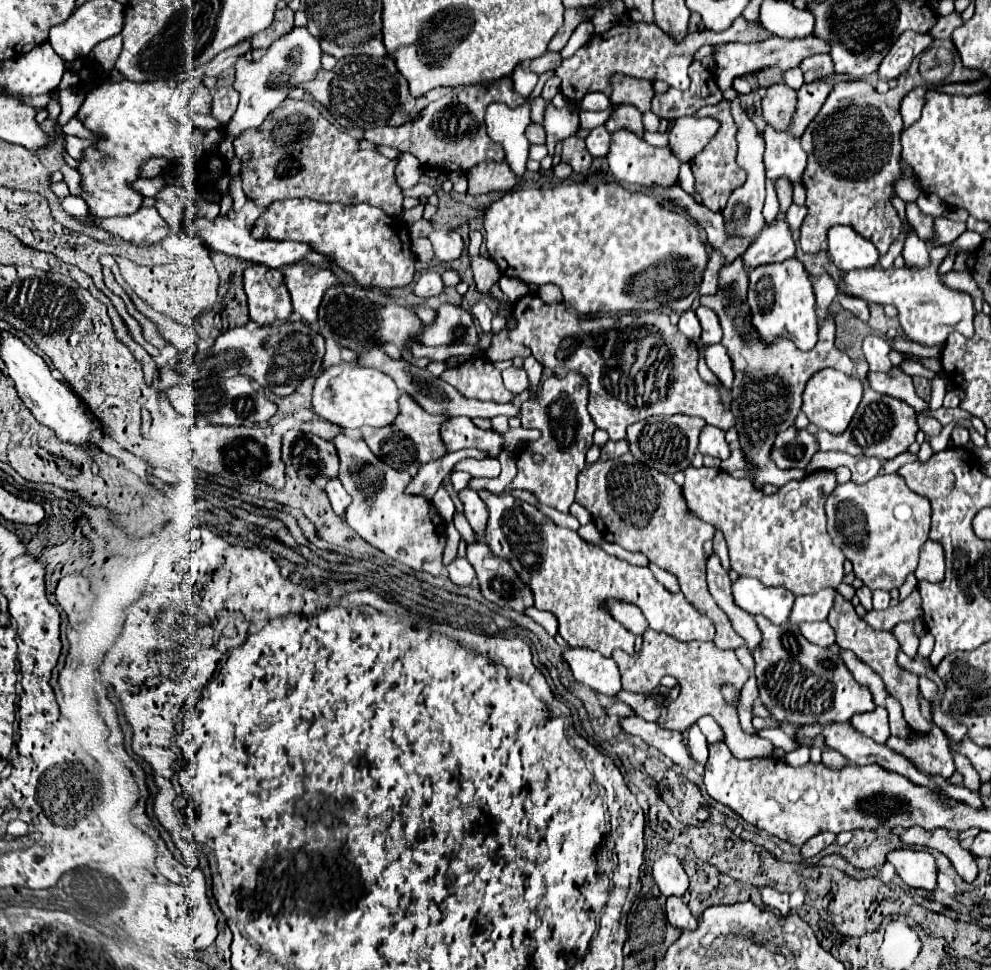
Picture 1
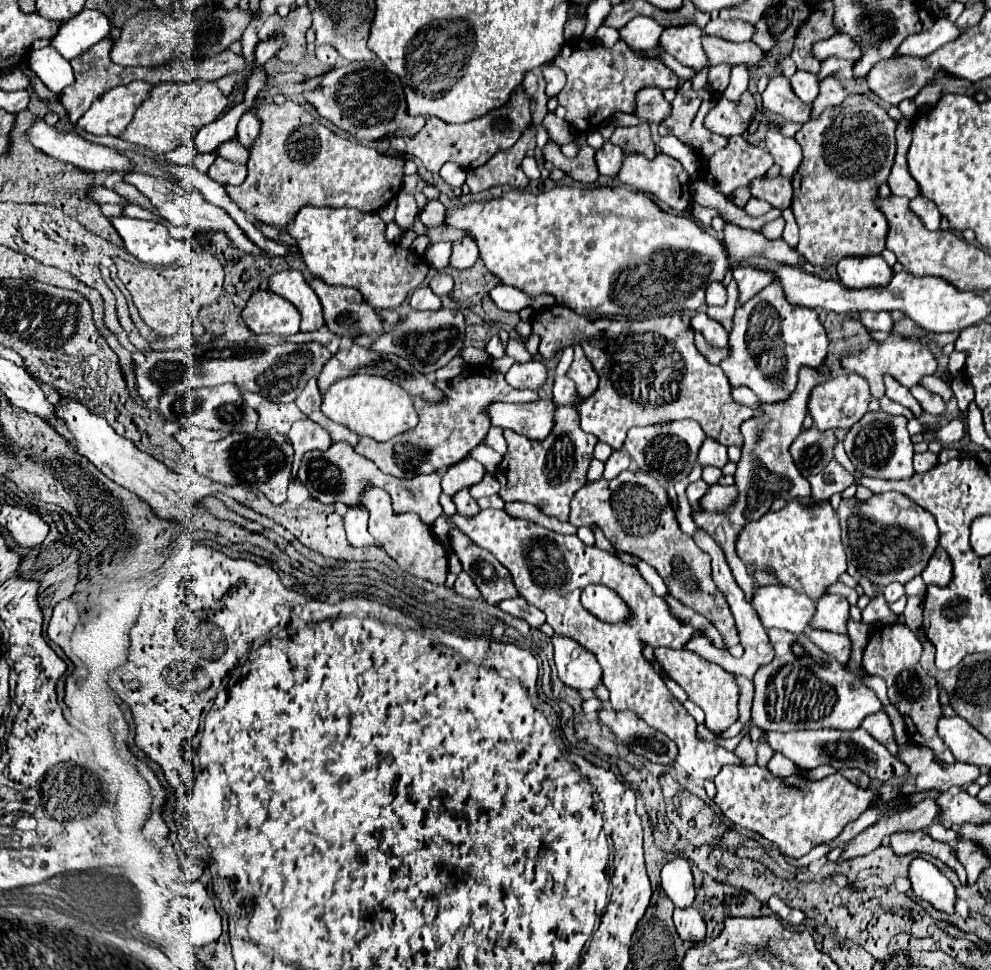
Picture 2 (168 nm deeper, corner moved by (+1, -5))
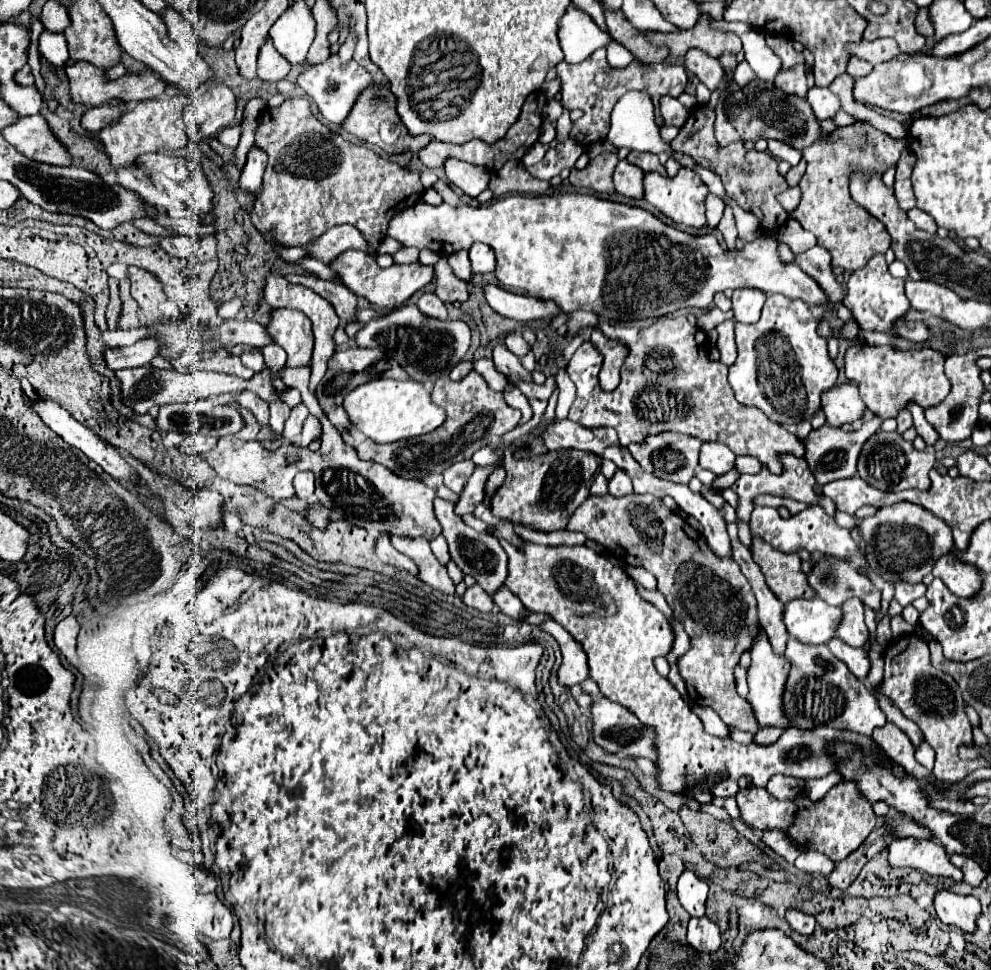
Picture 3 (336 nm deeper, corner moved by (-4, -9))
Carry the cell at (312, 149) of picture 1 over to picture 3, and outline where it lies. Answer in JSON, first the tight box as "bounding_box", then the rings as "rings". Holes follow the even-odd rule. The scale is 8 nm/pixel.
{"bounding_box":[250,97,424,255],"rings":[[[288,97],[280,107],[262,111],[262,121],[256,129],[256,143],[268,155],[268,167],[264,173],[264,189],[254,201],[250,219],[252,225],[262,233],[264,241],[272,241],[280,247],[304,247],[316,241],[322,233],[334,225],[350,223],[362,231],[368,241],[368,253],[378,255],[378,245],[386,235],[390,217],[400,209],[416,205],[422,199],[424,187],[420,171],[408,171],[388,159],[382,159],[374,151],[348,143],[342,135],[322,125],[310,111],[310,105],[302,97]]]}

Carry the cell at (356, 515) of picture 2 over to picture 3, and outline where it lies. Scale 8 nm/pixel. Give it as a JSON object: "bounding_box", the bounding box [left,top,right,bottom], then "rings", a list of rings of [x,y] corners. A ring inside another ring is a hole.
{"bounding_box":[376,535,418,575],"rings":[[[382,535],[376,543],[376,555],[380,557],[382,563],[388,563],[388,565],[394,565],[394,567],[400,567],[400,569],[406,569],[410,575],[418,575],[418,567],[416,563],[402,555],[400,551],[396,551],[392,545],[390,545],[390,539],[386,535]]]}

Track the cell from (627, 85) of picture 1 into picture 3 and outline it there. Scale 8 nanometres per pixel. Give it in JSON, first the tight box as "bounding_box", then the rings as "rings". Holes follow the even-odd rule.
{"bounding_box":[660,97,688,127],"rings":[[[662,97],[660,113],[662,113],[666,125],[676,125],[676,127],[682,127],[686,123],[686,117],[688,117],[686,107],[674,97]]]}

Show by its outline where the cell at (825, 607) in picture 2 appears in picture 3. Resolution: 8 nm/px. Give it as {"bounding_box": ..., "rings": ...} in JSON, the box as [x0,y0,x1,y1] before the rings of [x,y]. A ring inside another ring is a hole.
{"bounding_box":[838,597,870,647],"rings":[[[852,597],[844,605],[844,617],[838,627],[838,639],[848,643],[850,647],[864,647],[870,633],[864,623],[864,603],[858,597]]]}

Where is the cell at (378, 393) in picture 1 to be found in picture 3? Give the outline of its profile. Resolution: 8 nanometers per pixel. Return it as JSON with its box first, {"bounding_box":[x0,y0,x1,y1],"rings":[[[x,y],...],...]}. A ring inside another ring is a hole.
{"bounding_box":[344,379,446,443],"rings":[[[374,379],[356,387],[344,399],[344,409],[354,427],[358,427],[366,437],[376,443],[394,443],[402,439],[412,439],[438,429],[446,421],[446,411],[430,399],[430,391],[414,379]]]}

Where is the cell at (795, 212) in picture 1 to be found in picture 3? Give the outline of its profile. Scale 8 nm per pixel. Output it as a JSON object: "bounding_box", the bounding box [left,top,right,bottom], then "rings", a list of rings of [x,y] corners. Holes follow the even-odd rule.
{"bounding_box":[778,219,818,255],"rings":[[[794,219],[786,221],[786,225],[778,231],[778,239],[782,243],[786,243],[796,255],[808,251],[810,247],[814,247],[818,243],[816,237],[810,231],[802,229],[802,225],[798,221],[794,221]]]}

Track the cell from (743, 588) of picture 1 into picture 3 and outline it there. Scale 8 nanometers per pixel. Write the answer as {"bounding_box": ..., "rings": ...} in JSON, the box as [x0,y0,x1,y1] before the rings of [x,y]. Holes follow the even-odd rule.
{"bounding_box":[784,599,842,645],"rings":[[[794,599],[784,607],[784,623],[792,637],[808,645],[820,645],[836,637],[842,607],[830,607],[822,599]]]}

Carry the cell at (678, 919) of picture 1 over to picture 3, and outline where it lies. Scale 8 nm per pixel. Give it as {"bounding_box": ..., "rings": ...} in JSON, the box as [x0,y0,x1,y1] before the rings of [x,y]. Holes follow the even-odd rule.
{"bounding_box":[688,917,722,953],"rings":[[[692,917],[688,923],[688,941],[696,951],[714,953],[722,945],[720,929],[708,917]]]}

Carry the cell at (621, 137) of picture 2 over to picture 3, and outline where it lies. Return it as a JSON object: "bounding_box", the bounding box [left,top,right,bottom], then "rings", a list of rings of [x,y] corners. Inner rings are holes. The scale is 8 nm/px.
{"bounding_box":[628,153,666,175],"rings":[[[630,153],[628,155],[628,161],[632,165],[638,165],[644,173],[656,171],[660,175],[666,175],[666,169],[662,167],[662,163],[658,161],[658,155],[654,155],[654,153]]]}

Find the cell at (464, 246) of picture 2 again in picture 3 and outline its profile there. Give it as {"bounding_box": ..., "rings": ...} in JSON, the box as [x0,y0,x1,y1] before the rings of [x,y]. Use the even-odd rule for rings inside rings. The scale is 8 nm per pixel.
{"bounding_box":[470,243,496,273],"rings":[[[474,243],[470,247],[470,261],[472,261],[474,273],[490,273],[496,269],[494,251],[482,243]]]}

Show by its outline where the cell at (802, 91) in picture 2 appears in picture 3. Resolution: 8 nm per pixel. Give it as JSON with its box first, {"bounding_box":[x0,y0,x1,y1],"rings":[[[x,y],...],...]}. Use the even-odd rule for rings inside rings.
{"bounding_box":[808,87,840,121],"rings":[[[812,87],[808,91],[808,101],[820,121],[834,119],[834,115],[840,111],[840,101],[834,97],[834,93],[830,93],[828,87]]]}

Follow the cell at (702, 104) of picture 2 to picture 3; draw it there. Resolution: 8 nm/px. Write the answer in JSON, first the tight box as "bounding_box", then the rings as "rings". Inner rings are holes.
{"bounding_box":[670,105,788,233],"rings":[[[706,105],[692,109],[688,121],[682,125],[678,137],[670,145],[676,151],[688,155],[696,165],[706,167],[706,169],[714,171],[716,175],[720,175],[728,199],[736,201],[744,211],[754,213],[760,221],[762,231],[766,231],[766,233],[778,231],[788,219],[788,213],[776,201],[776,195],[788,189],[786,179],[778,173],[778,161],[770,153],[758,153],[754,149],[752,151],[744,149],[742,141],[734,141],[734,143],[726,145],[724,149],[718,149],[718,141],[714,137],[714,119],[716,119],[714,111],[708,109]]]}

